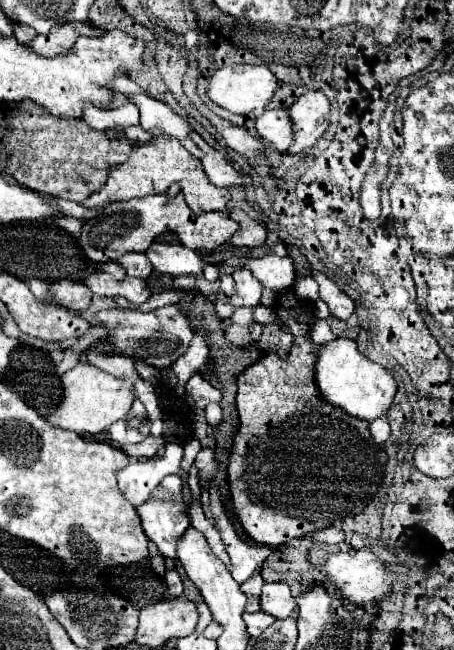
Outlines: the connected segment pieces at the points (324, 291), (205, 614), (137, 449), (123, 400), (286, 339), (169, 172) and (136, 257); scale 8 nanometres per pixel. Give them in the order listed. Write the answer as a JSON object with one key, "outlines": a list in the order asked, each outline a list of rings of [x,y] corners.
{"outlines":[[[[322,272],[312,274],[314,280],[320,284],[320,300],[324,300],[330,308],[330,314],[340,320],[348,320],[354,314],[354,302],[350,296],[346,296],[330,278],[326,278]]],[[[198,602],[198,612],[200,612],[200,622],[196,626],[198,632],[202,632],[210,622],[212,622],[212,612],[208,610],[208,606],[204,602]]],[[[148,436],[144,438],[140,444],[128,444],[122,450],[130,456],[130,458],[150,458],[152,454],[156,454],[156,450],[164,444],[164,438],[154,438]]],[[[78,362],[72,370],[64,372],[62,384],[64,384],[64,400],[58,406],[58,410],[52,412],[48,422],[64,430],[78,432],[82,436],[106,432],[110,424],[114,424],[116,420],[124,418],[130,412],[132,402],[136,398],[134,384],[128,378],[112,376],[88,362]]],[[[278,322],[264,326],[264,334],[260,336],[258,344],[262,350],[276,350],[280,356],[284,356],[294,342],[294,336],[278,326]]],[[[158,136],[158,138],[152,138],[144,146],[136,146],[132,156],[124,164],[112,166],[106,184],[82,204],[88,208],[96,208],[96,206],[106,206],[108,202],[116,202],[116,200],[132,200],[136,196],[160,194],[160,192],[166,192],[172,182],[178,182],[192,212],[202,214],[208,210],[226,210],[226,204],[230,200],[228,188],[214,186],[208,180],[208,176],[204,176],[202,170],[204,168],[200,168],[200,162],[186,148],[182,148],[182,144],[176,138],[166,140],[164,136]]],[[[128,253],[121,256],[118,262],[125,268],[127,276],[146,280],[152,273],[152,266],[145,253]]]]}

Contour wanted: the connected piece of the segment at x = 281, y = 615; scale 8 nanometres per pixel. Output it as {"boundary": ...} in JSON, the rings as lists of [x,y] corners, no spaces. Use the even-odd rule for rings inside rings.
{"boundary":[[[286,582],[264,584],[262,598],[260,598],[260,606],[264,612],[276,616],[278,620],[284,620],[292,614],[294,604],[296,602],[294,602],[294,598],[290,594],[290,586]]]}

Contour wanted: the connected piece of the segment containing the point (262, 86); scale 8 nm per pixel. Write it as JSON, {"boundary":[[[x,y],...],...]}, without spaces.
{"boundary":[[[232,64],[216,70],[216,74],[210,76],[208,98],[234,114],[246,116],[250,112],[262,112],[266,104],[272,100],[276,88],[278,88],[278,78],[270,72],[270,68],[252,66],[252,64]]]}

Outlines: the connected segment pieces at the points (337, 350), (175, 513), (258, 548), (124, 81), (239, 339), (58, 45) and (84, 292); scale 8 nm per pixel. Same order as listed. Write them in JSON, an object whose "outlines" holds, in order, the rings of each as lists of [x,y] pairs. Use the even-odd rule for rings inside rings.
{"outlines":[[[[338,338],[334,342],[320,346],[316,362],[316,384],[320,388],[322,398],[328,404],[336,404],[338,408],[344,408],[350,416],[370,422],[386,416],[396,394],[394,376],[384,366],[360,354],[358,344],[348,338]]],[[[176,474],[166,476],[160,486],[172,494],[172,500],[148,500],[136,510],[142,518],[144,532],[158,546],[166,558],[176,558],[176,544],[184,530],[190,526],[188,508],[182,498],[182,478]]],[[[210,486],[210,510],[212,510],[212,518],[222,534],[222,540],[226,544],[226,552],[230,554],[232,578],[238,584],[242,584],[258,570],[258,566],[268,556],[272,556],[274,550],[268,546],[262,546],[262,544],[248,544],[236,534],[230,518],[226,516],[226,508],[222,504],[222,494],[220,494],[218,486]]],[[[116,78],[114,80],[116,84],[114,84],[114,88],[116,88],[116,92],[122,92],[122,94],[148,94],[148,92],[144,92],[134,80],[130,80],[130,78]]],[[[228,326],[226,328],[226,340],[230,342],[230,344],[234,344],[234,346],[244,346],[244,344],[250,344],[252,342],[252,338],[250,338],[250,334],[248,334],[248,326]]],[[[68,22],[54,26],[48,34],[36,36],[30,42],[30,48],[40,56],[58,56],[68,52],[78,36],[104,36],[104,30],[86,22]]],[[[60,280],[50,284],[50,294],[52,298],[44,302],[56,302],[76,312],[84,312],[92,300],[92,290],[86,284],[72,282],[72,280]]]]}

